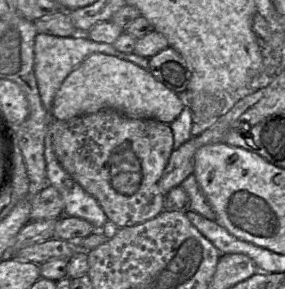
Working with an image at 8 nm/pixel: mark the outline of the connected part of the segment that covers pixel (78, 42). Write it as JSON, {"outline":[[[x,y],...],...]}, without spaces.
{"outline":[[[37,33],[34,39],[34,74],[38,86],[39,95],[44,108],[51,114],[51,107],[63,81],[67,76],[88,56],[94,53],[116,56],[119,59],[129,61],[142,69],[148,70],[149,58],[117,51],[112,44],[99,43],[90,40],[86,33],[78,33],[75,37],[57,37]]]}

